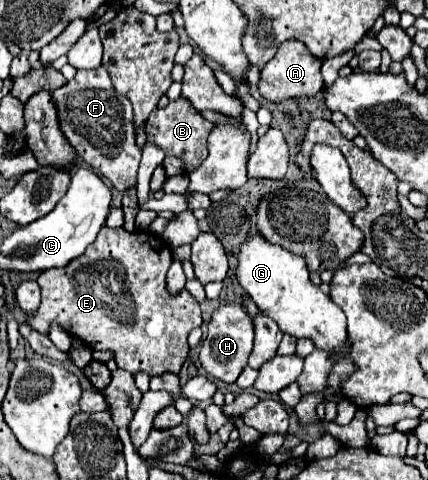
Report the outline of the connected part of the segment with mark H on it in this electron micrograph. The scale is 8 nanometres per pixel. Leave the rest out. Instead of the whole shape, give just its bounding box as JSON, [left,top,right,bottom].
[199,304,253,384]

